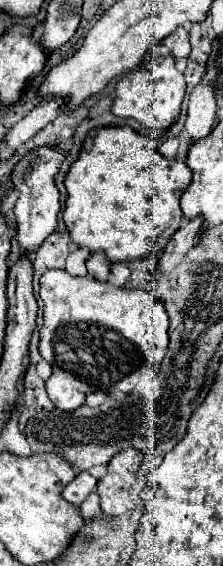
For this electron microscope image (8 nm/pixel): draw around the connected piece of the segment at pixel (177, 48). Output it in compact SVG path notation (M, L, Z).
M178 27L172 35L164 37L162 43L172 51L176 59L186 59L190 55L190 41L188 41L188 33L184 31L184 27Z

